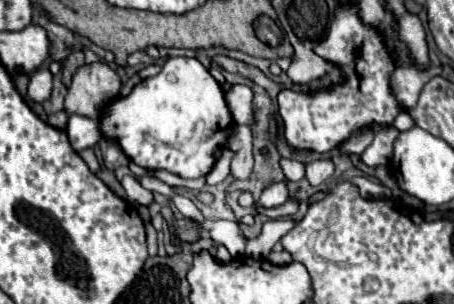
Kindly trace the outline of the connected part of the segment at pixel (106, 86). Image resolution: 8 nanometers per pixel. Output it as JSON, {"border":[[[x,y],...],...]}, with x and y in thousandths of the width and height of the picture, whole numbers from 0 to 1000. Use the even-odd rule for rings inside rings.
{"border":[[[231,204],[183,211],[161,243],[161,270],[143,322],[143,355],[108,382],[104,401],[117,421],[143,428],[152,375],[218,382],[222,355],[262,309],[262,289],[267,257],[240,211]]]}

